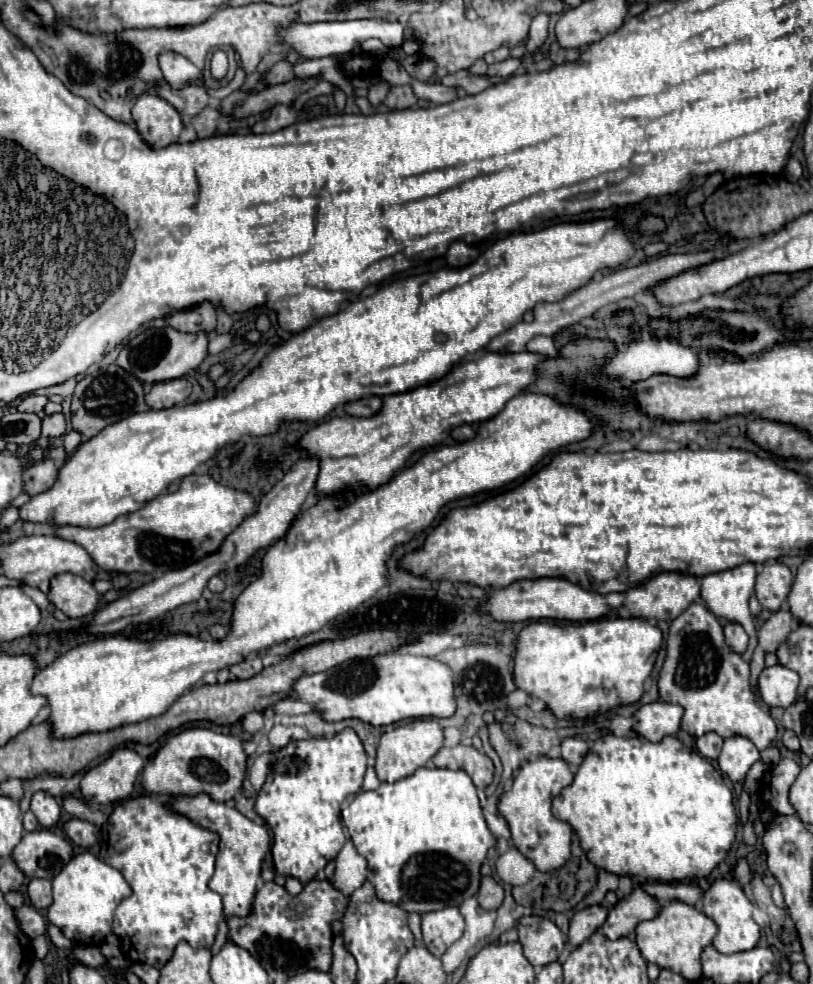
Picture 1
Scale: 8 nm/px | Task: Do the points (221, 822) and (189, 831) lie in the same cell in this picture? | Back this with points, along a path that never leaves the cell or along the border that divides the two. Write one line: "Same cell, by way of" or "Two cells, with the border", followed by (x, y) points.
Two cells, with the border (170, 802), (171, 807), (176, 812), (184, 814), (184, 816), (197, 822), (200, 826), (216, 831), (220, 835), (219, 852), (215, 859), (215, 865)

